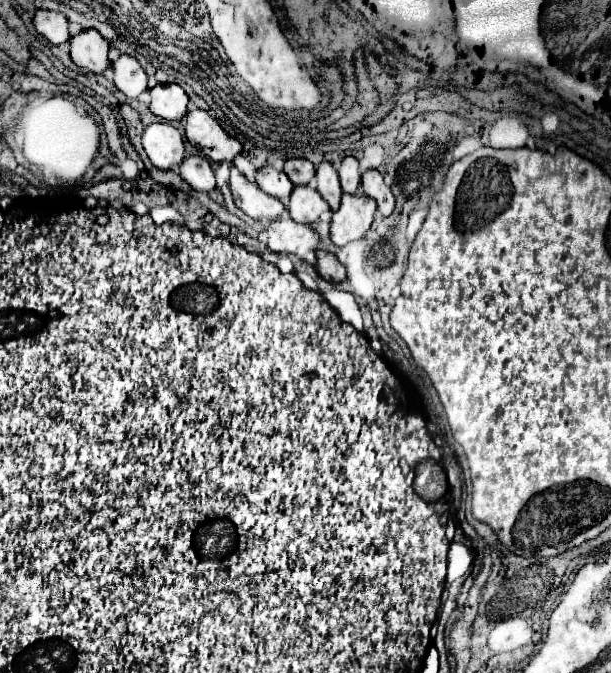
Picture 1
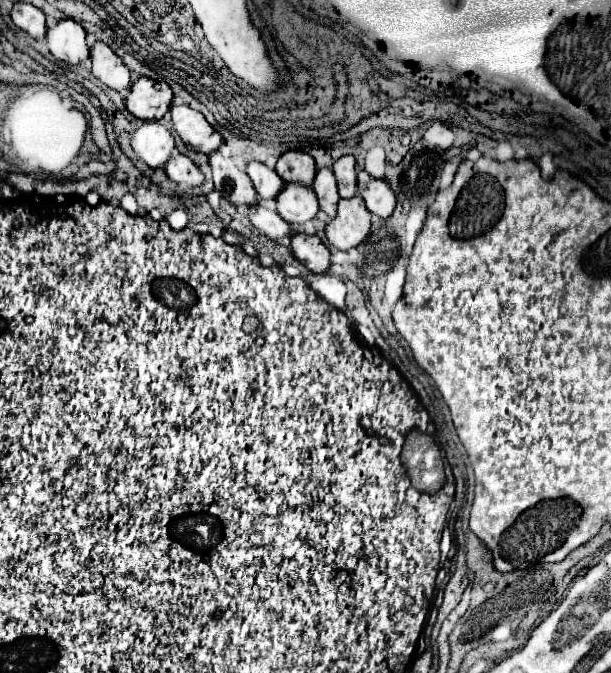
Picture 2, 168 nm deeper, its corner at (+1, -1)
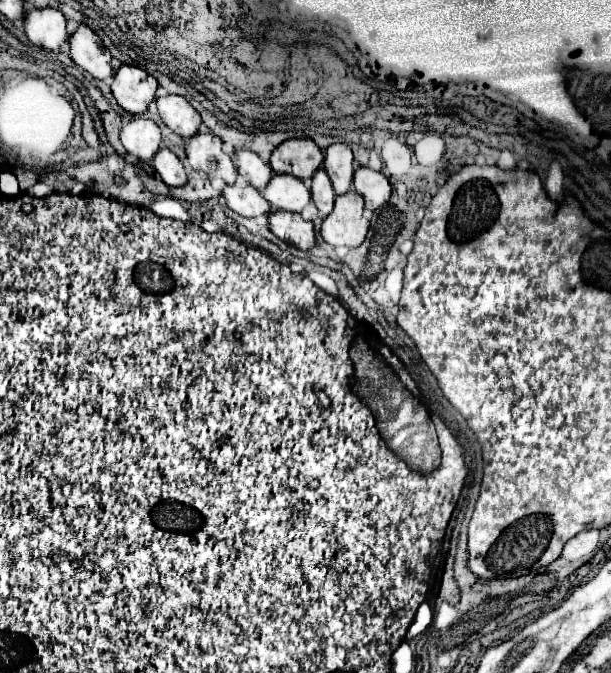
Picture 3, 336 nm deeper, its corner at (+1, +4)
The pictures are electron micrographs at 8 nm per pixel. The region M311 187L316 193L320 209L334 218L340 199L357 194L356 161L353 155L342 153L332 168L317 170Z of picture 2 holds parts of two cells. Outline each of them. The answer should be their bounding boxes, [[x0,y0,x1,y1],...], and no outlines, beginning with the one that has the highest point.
[[332,154,357,198],[311,168,341,218]]

